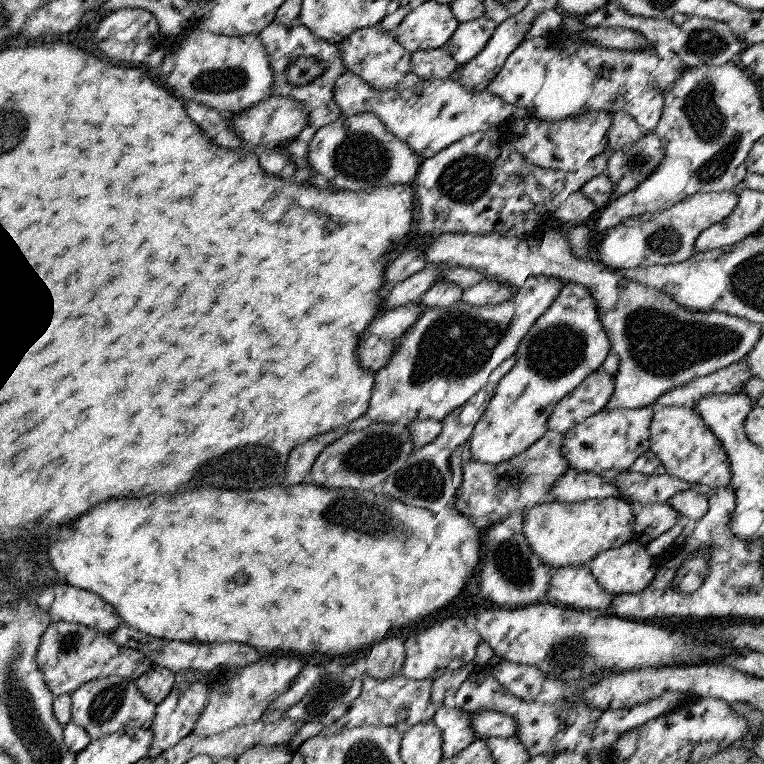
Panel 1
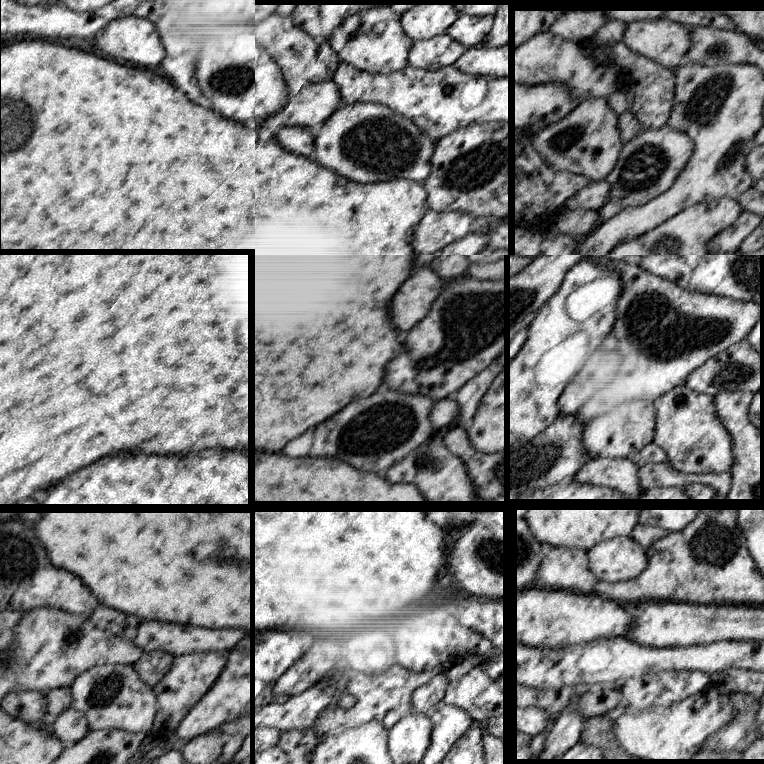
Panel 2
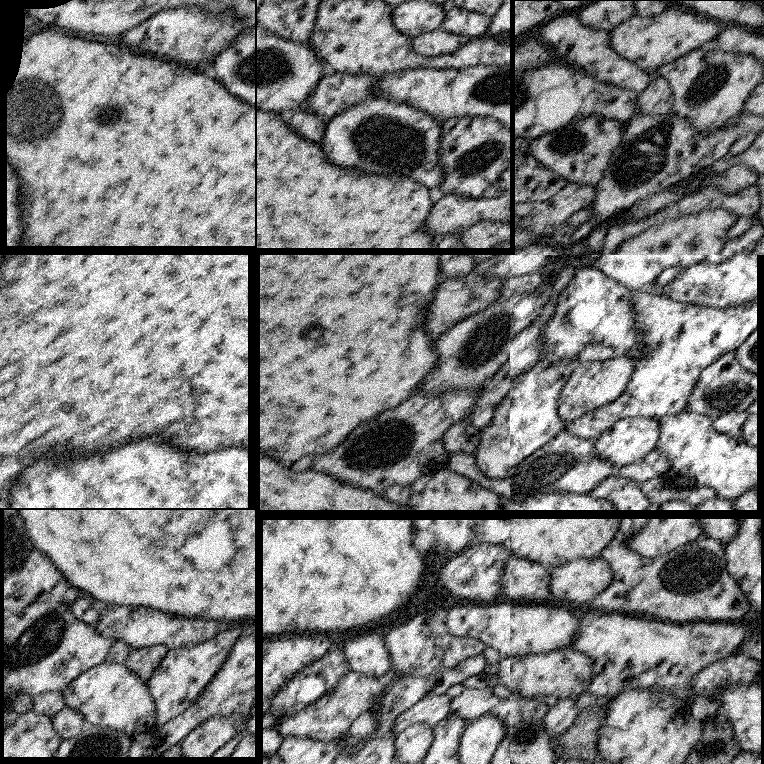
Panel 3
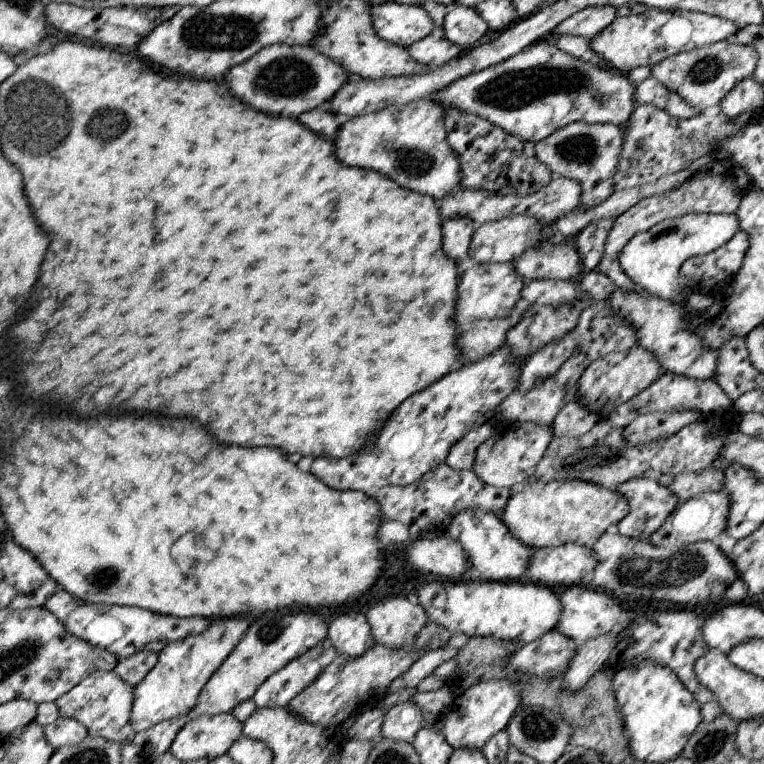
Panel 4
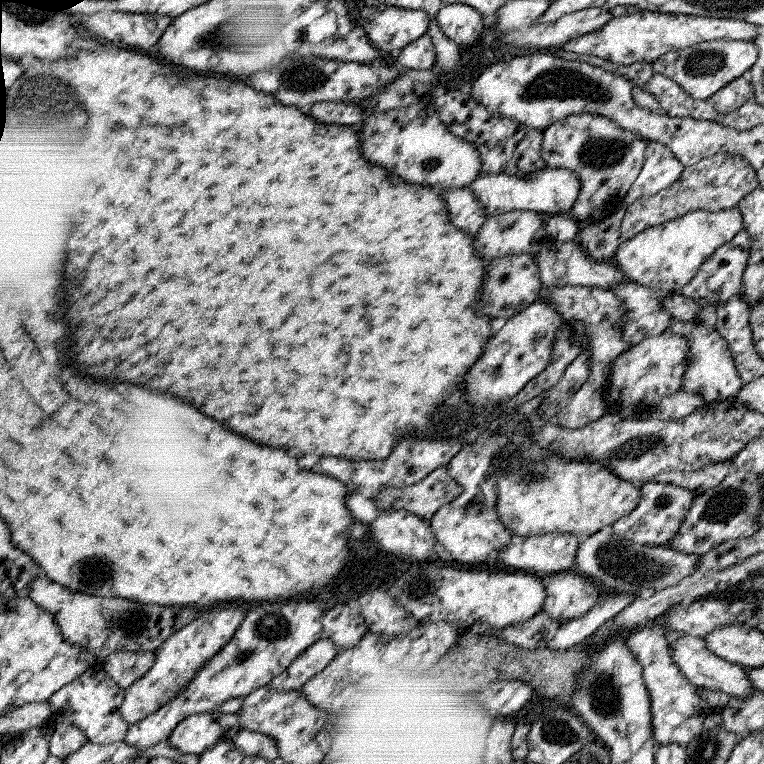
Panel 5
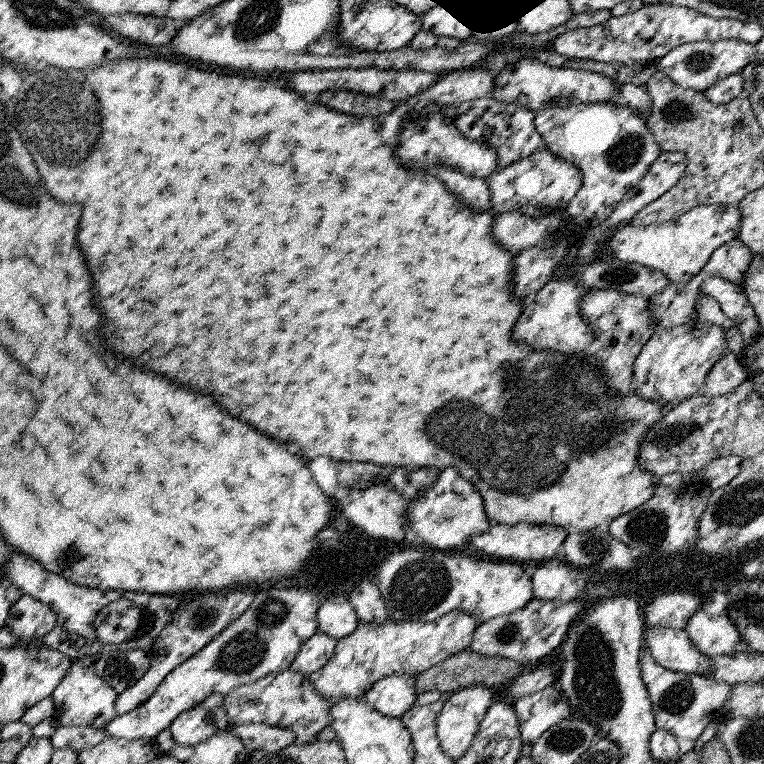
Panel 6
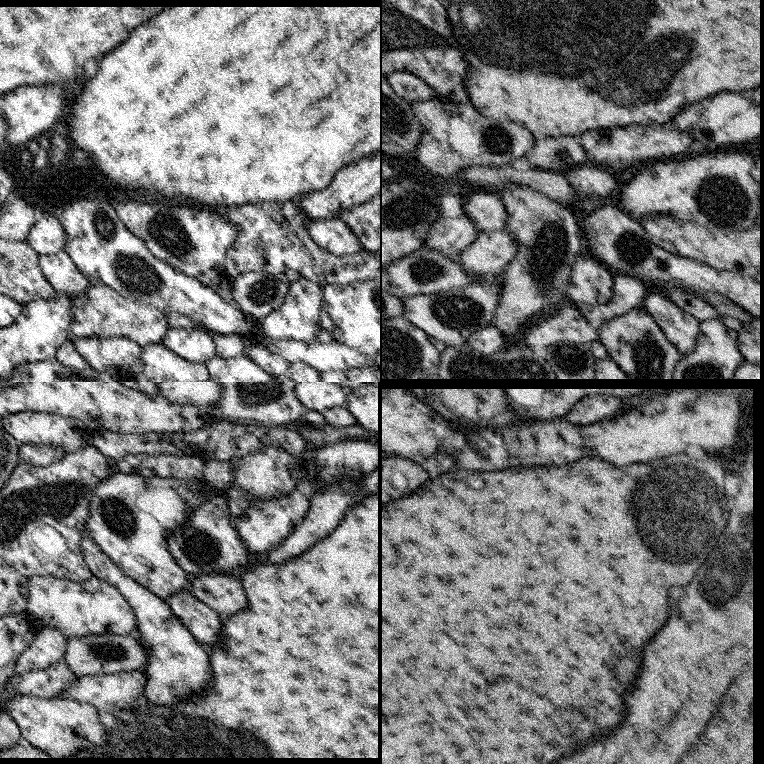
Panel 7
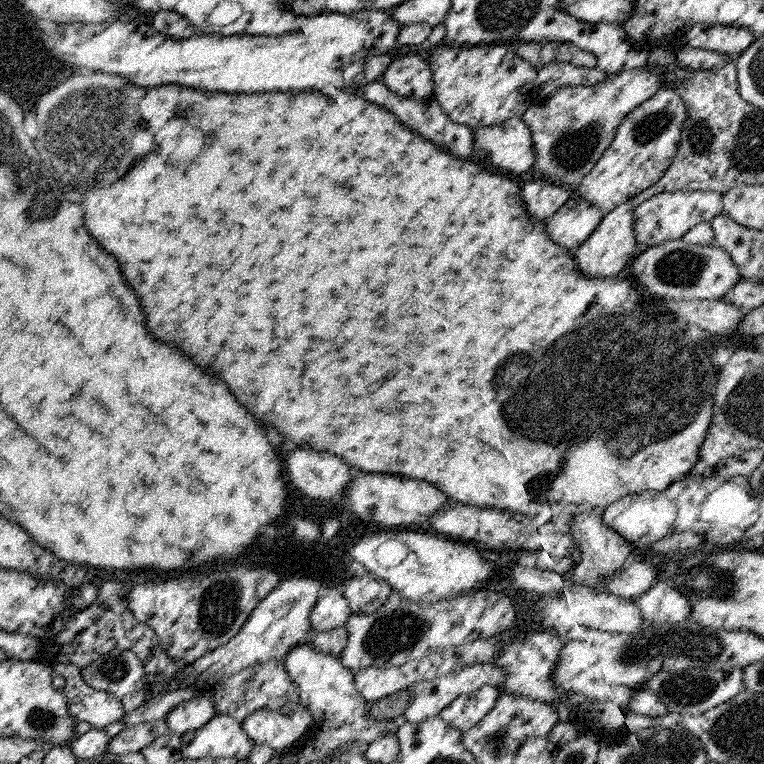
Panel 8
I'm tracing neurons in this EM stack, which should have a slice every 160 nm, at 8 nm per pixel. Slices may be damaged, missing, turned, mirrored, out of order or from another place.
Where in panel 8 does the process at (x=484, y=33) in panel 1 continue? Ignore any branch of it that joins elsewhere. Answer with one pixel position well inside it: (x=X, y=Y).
(x=432, y=7)

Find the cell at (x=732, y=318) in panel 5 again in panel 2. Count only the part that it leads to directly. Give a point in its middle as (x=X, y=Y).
(x=739, y=368)

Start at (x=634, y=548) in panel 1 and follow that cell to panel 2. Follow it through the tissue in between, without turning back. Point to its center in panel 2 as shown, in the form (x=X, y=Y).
(x=622, y=559)

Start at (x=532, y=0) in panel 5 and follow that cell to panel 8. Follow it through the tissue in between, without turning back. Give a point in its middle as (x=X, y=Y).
(x=591, y=6)

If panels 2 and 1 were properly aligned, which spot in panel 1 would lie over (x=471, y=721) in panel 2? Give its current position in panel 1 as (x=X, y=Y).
(x=476, y=720)

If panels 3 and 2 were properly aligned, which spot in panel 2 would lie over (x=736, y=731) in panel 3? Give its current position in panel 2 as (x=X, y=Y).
(x=752, y=708)

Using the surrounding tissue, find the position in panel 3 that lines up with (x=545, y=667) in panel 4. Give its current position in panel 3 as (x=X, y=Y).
(x=542, y=676)

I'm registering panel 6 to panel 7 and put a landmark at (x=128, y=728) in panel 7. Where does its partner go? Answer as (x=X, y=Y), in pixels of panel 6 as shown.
(x=631, y=353)

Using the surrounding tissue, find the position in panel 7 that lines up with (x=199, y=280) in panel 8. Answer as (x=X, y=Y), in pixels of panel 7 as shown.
(x=556, y=660)

